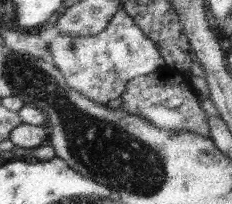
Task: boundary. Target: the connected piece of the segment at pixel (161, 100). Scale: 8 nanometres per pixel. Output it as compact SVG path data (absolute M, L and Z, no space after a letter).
M165 65L160 70L149 75L144 75L129 82L126 91L122 93L120 107L134 116L144 116L158 128L166 130L186 130L198 132L201 136L211 138L208 112L200 106L200 98L196 88L190 83L186 72L181 72L176 67Z

